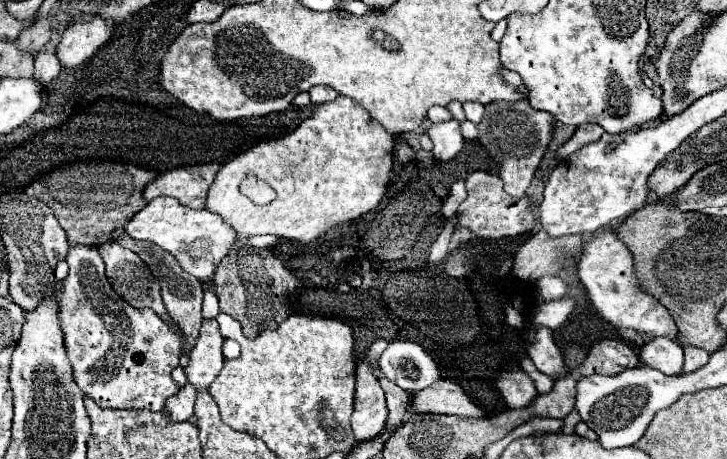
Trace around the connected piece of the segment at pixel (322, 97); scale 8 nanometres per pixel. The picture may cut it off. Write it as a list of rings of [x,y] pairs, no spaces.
[[[314,86],[310,90],[310,98],[314,104],[322,104],[322,102],[332,102],[338,96],[338,92],[330,86]]]

